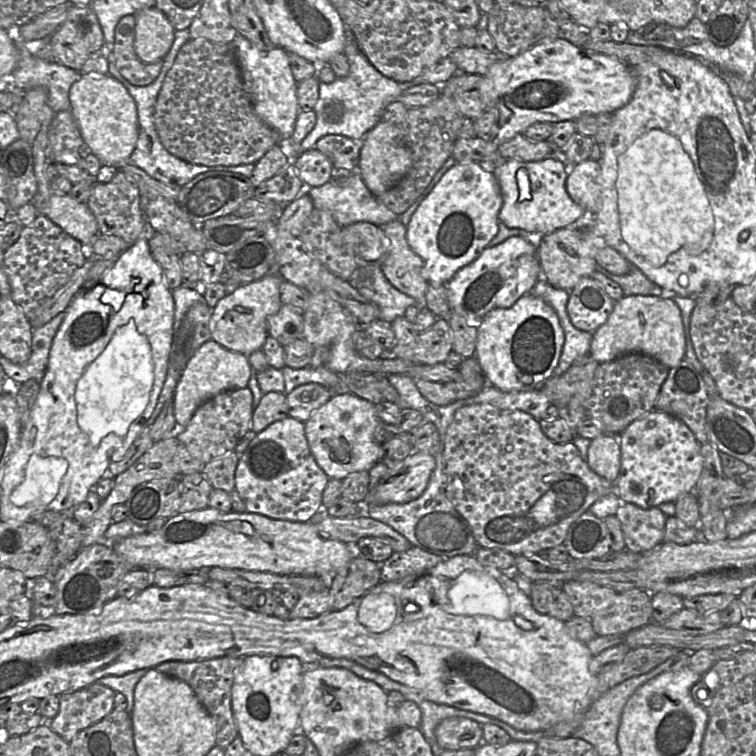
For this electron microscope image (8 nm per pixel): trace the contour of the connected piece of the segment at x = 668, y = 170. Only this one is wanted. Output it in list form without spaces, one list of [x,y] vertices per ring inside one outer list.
[[[660,129],[639,137],[618,159],[617,204],[621,235],[629,247],[654,267],[663,266],[668,257],[684,248],[690,255],[701,254],[713,237],[714,215],[705,188],[680,140]]]

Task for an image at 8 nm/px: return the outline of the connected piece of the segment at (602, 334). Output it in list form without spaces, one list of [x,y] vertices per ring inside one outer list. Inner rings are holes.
[[[633,295],[615,302],[607,322],[593,332],[589,354],[601,364],[625,354],[641,353],[673,368],[684,359],[685,351],[682,314],[673,298]]]

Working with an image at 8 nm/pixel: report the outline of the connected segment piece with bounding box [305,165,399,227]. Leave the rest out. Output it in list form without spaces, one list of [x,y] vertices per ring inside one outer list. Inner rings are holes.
[[[358,165],[357,172],[351,172],[344,177],[332,178],[328,183],[319,187],[306,187],[305,192],[311,197],[315,209],[330,211],[335,221],[341,227],[349,226],[357,222],[368,222],[377,226],[383,226],[389,222],[398,220],[399,217],[399,215],[389,210],[369,191],[358,172]]]

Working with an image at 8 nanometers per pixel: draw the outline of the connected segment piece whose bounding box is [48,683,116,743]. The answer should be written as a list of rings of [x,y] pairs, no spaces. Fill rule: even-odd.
[[[98,683],[61,694],[59,711],[48,724],[69,743],[79,731],[100,721],[114,709],[115,694],[113,689]]]

